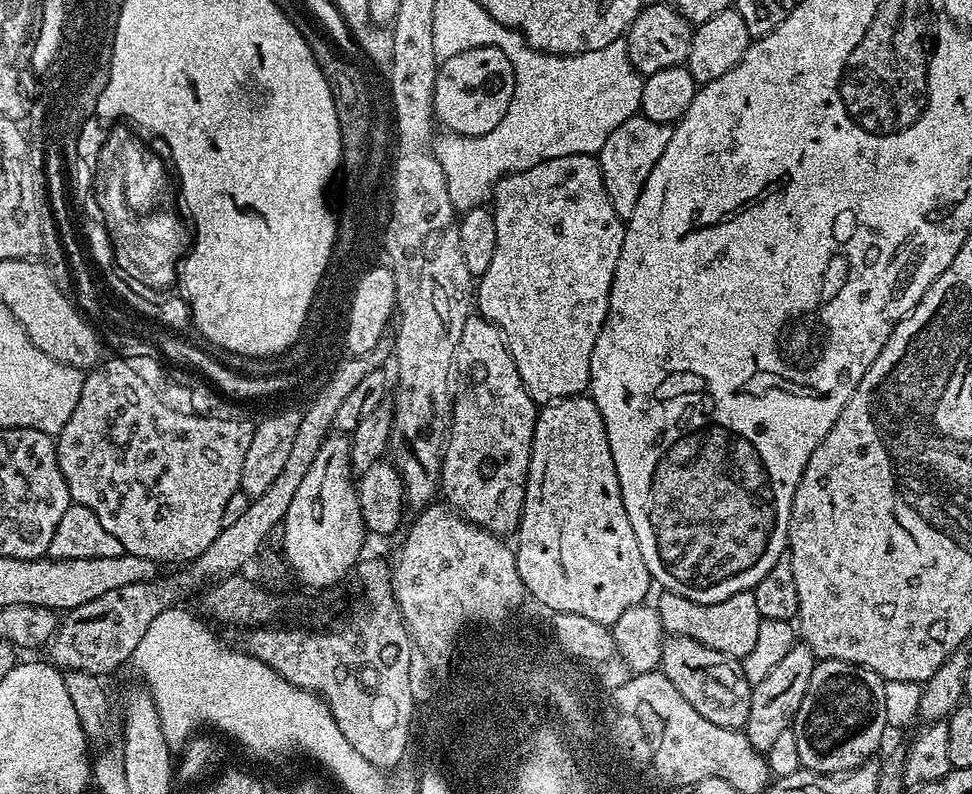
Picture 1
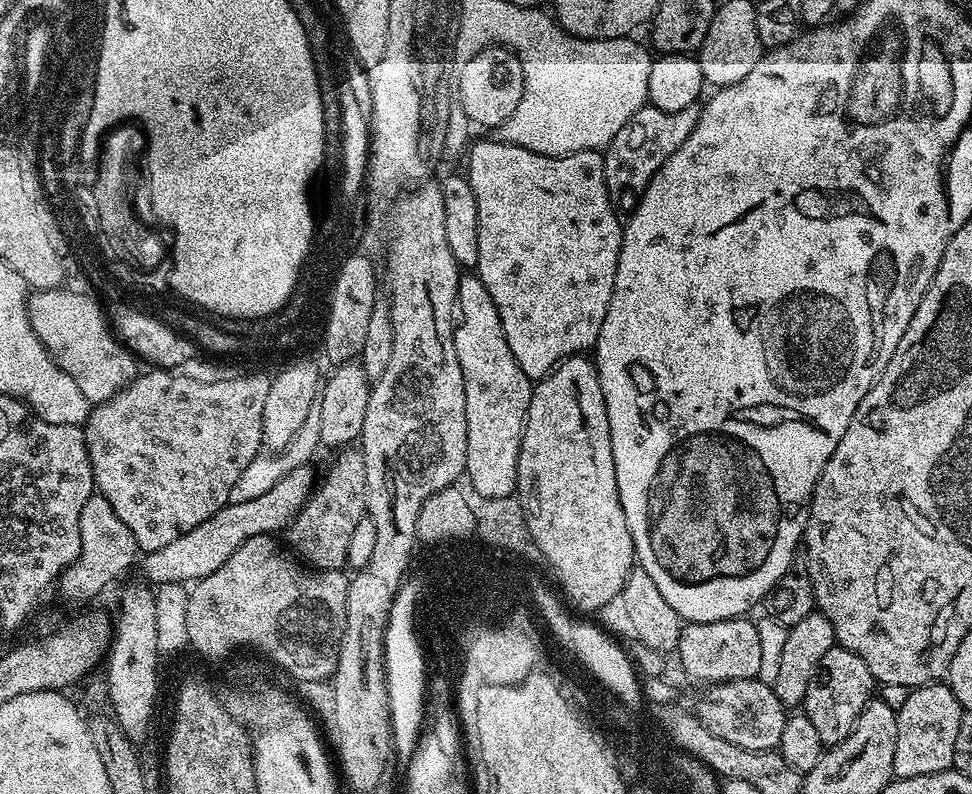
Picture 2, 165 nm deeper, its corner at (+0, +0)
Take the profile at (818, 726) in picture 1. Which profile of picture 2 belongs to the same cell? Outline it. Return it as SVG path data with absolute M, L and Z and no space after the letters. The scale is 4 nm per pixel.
M839 646L822 654L822 658L816 663L814 678L806 690L802 712L810 718L810 722L814 722L818 738L822 738L825 746L842 742L852 733L856 719L860 717L869 700L873 699L872 687L874 681L870 670L866 662L858 658L858 654Z

